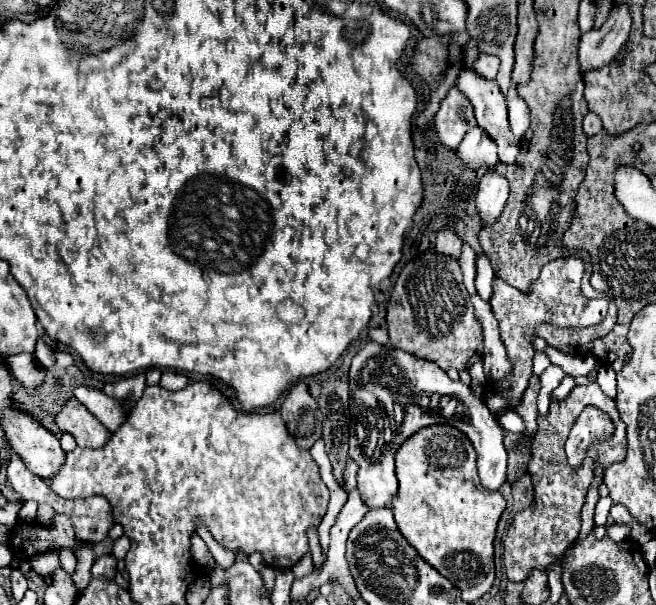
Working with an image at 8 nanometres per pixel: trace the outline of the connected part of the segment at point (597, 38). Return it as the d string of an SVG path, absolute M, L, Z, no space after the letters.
M616 7L610 11L608 21L602 29L590 29L580 39L580 73L588 73L592 69L600 69L612 61L612 57L620 51L620 47L628 41L630 33L630 13L626 7Z

